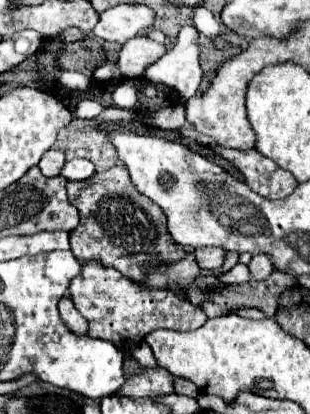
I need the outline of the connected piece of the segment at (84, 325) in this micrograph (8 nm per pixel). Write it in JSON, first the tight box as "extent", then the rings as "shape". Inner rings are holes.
{"extent":[59,297,89,335],"shape":[[[63,297],[59,301],[59,313],[61,313],[61,319],[69,331],[73,331],[75,335],[87,335],[89,323],[85,317],[81,317],[81,313],[75,309],[75,305],[69,297]]]}

